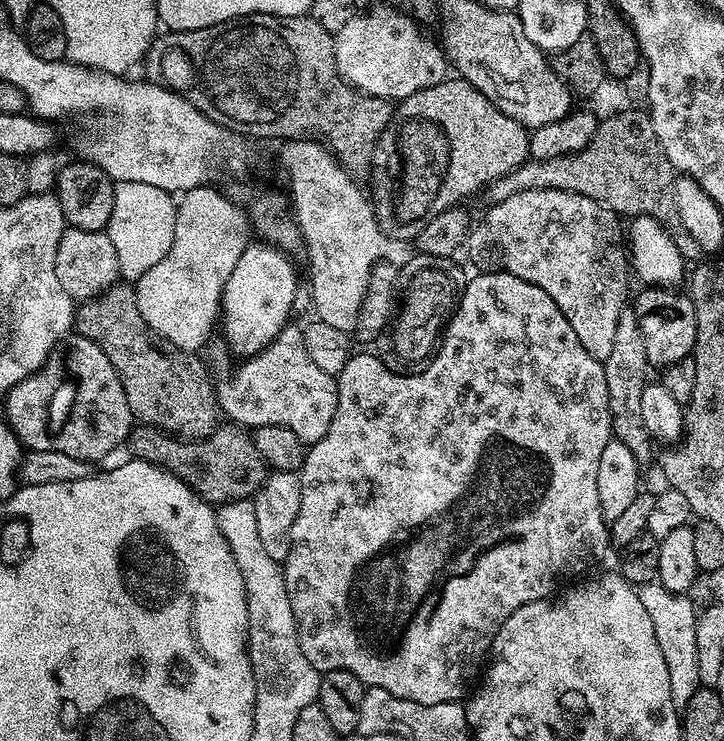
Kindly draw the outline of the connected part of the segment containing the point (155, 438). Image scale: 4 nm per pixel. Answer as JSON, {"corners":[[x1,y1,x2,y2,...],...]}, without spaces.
{"corners":[[137,423,130,430,126,441,131,455,142,462,150,462,155,468,174,474,174,478,188,480,190,474,184,469,184,460,196,452,196,480,194,487,207,504,219,506,235,500,255,497,256,491,268,477,269,467,258,454,251,435,240,426,217,426,206,438,201,440,182,440,178,436,155,428,152,424]]}

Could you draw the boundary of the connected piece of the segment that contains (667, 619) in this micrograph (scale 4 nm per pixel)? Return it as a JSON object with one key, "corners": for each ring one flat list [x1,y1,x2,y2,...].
{"corners":[[657,581,641,585,637,592,639,601,646,609,646,614,650,614,655,638,658,641,658,646,661,646,663,658,666,660,667,670,670,674,671,700,678,710,682,710,701,685,698,674,698,648,696,646,697,607,693,604,691,597,670,592]]}

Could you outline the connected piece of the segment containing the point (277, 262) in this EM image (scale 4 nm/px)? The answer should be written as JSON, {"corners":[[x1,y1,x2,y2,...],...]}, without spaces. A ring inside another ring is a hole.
{"corners":[[252,242,235,263,233,273,221,294,222,326,228,348,239,358,261,352,289,323,292,303,296,300,296,272,289,253,275,244],[256,243,256,244,255,244]]}

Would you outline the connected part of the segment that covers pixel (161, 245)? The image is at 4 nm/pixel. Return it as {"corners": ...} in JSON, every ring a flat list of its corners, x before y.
{"corners":[[146,182,116,184,113,213,110,214,106,231,110,242,114,242,114,250,118,250,118,266,125,281,137,281,140,276,146,274,146,270,150,270,166,256,174,239,176,208,177,201,166,190,158,190,158,186,146,186]]}

